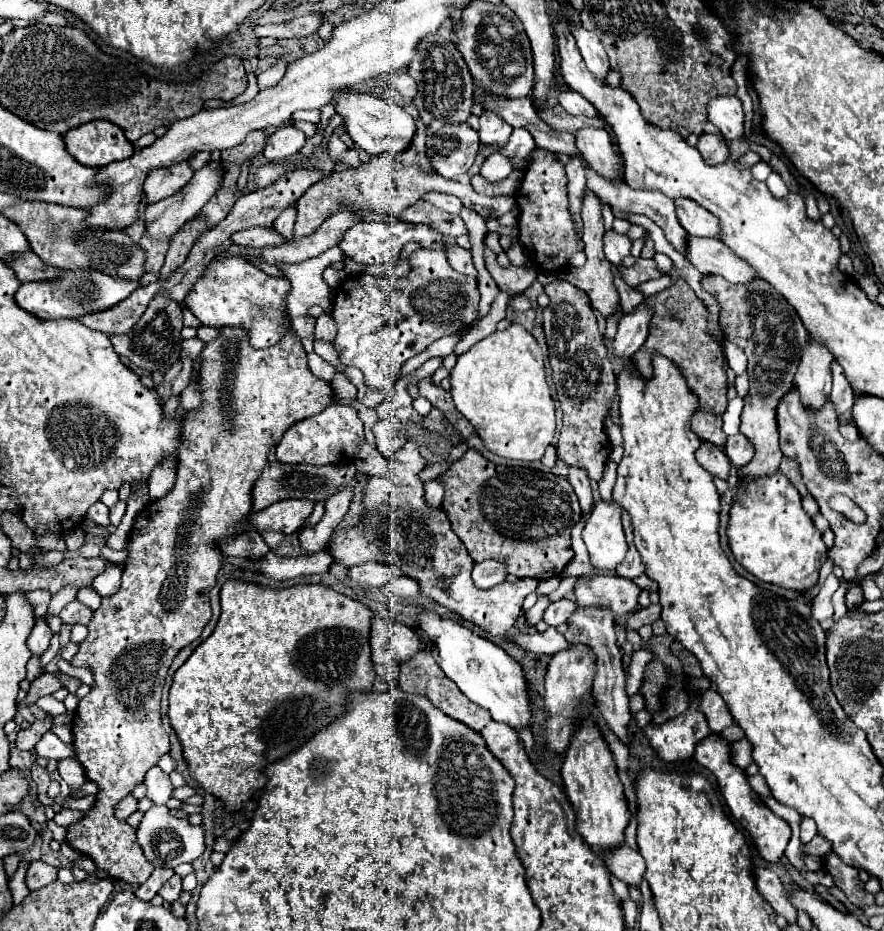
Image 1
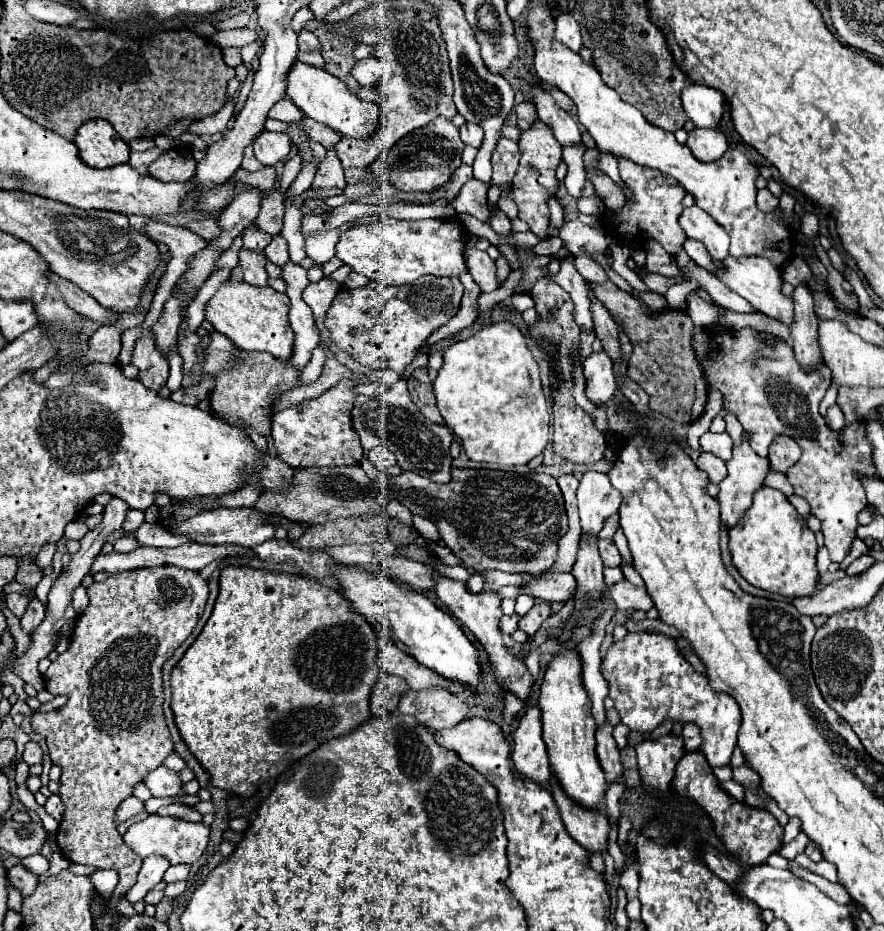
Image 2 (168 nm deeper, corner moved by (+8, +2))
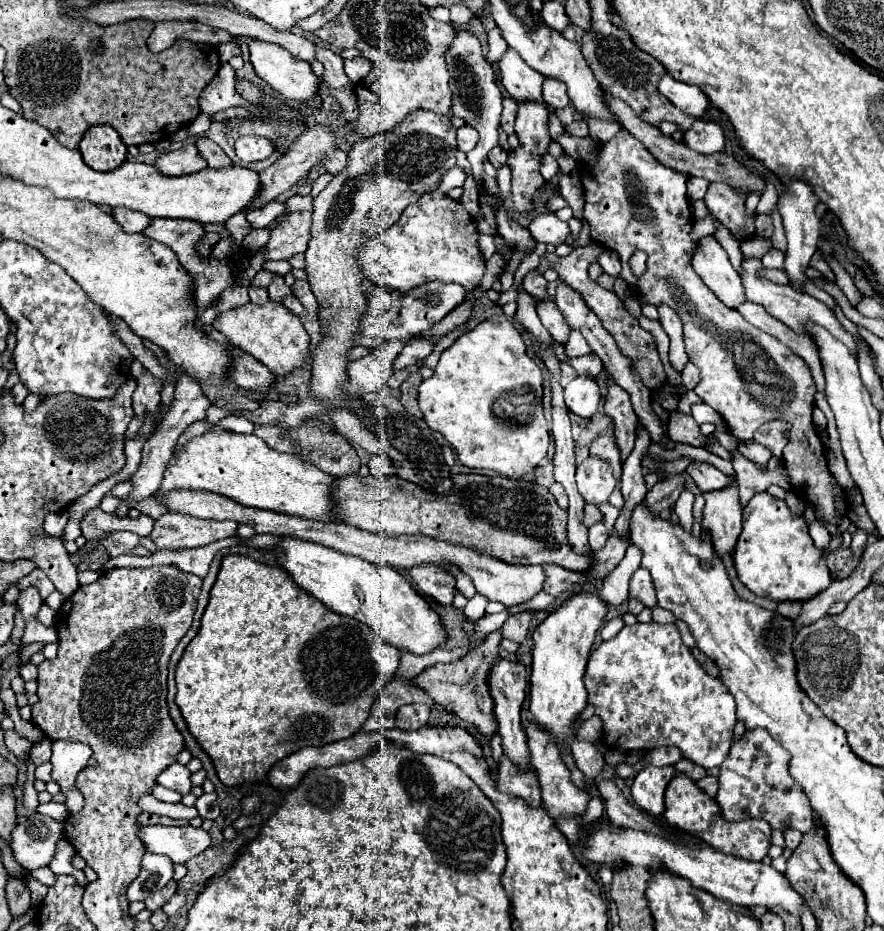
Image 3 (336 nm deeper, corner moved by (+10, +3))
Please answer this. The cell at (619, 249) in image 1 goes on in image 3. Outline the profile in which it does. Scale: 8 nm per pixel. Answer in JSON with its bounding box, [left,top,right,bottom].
[530,213,570,245]

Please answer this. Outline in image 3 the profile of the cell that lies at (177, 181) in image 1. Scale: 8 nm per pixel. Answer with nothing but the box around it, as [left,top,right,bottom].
[154,145,206,177]

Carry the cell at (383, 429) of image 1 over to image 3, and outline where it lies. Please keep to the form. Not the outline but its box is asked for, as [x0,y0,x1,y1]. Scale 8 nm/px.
[367,455,394,477]

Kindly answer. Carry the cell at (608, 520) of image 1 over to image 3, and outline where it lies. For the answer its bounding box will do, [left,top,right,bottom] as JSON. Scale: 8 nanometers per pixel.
[576,459,616,505]

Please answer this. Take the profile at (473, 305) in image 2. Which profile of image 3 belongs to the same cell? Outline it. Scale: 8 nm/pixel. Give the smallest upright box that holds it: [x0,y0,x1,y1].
[394,337,434,369]

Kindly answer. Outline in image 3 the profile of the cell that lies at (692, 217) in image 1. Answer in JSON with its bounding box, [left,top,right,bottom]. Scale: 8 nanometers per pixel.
[692,235,744,309]

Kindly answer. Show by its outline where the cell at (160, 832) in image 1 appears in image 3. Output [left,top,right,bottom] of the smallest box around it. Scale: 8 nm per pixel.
[138,825,210,865]

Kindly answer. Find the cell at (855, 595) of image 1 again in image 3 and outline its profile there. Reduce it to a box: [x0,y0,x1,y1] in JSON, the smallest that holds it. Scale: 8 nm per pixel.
[778,601,802,619]

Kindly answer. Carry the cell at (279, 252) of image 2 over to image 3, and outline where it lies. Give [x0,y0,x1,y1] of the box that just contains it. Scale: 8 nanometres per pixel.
[268,273,294,301]

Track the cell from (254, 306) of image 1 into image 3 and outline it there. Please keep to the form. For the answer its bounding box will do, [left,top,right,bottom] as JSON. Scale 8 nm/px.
[212,301,310,377]

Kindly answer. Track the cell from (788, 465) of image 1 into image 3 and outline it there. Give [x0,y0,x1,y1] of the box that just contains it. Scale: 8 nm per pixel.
[754,421,790,459]

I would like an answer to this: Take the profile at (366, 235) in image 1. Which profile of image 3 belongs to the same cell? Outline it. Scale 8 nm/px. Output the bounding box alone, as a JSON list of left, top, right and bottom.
[354,189,486,291]

